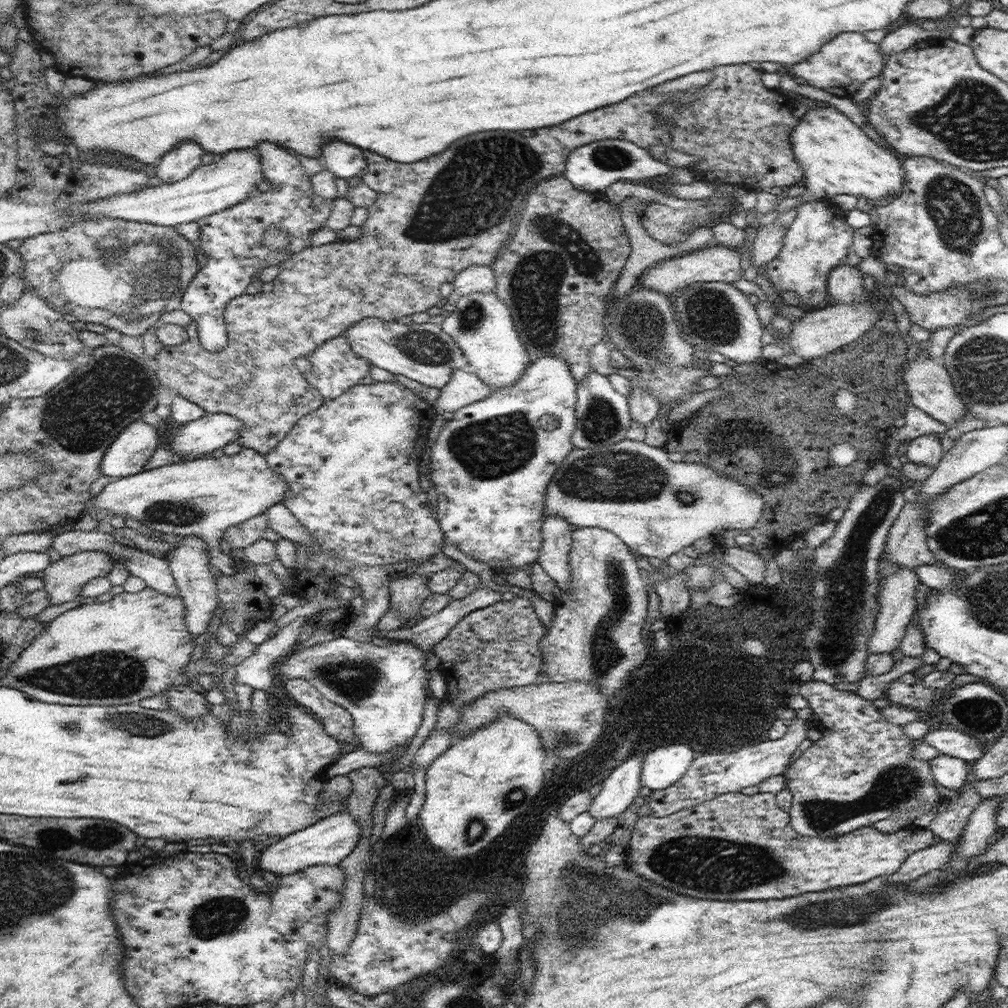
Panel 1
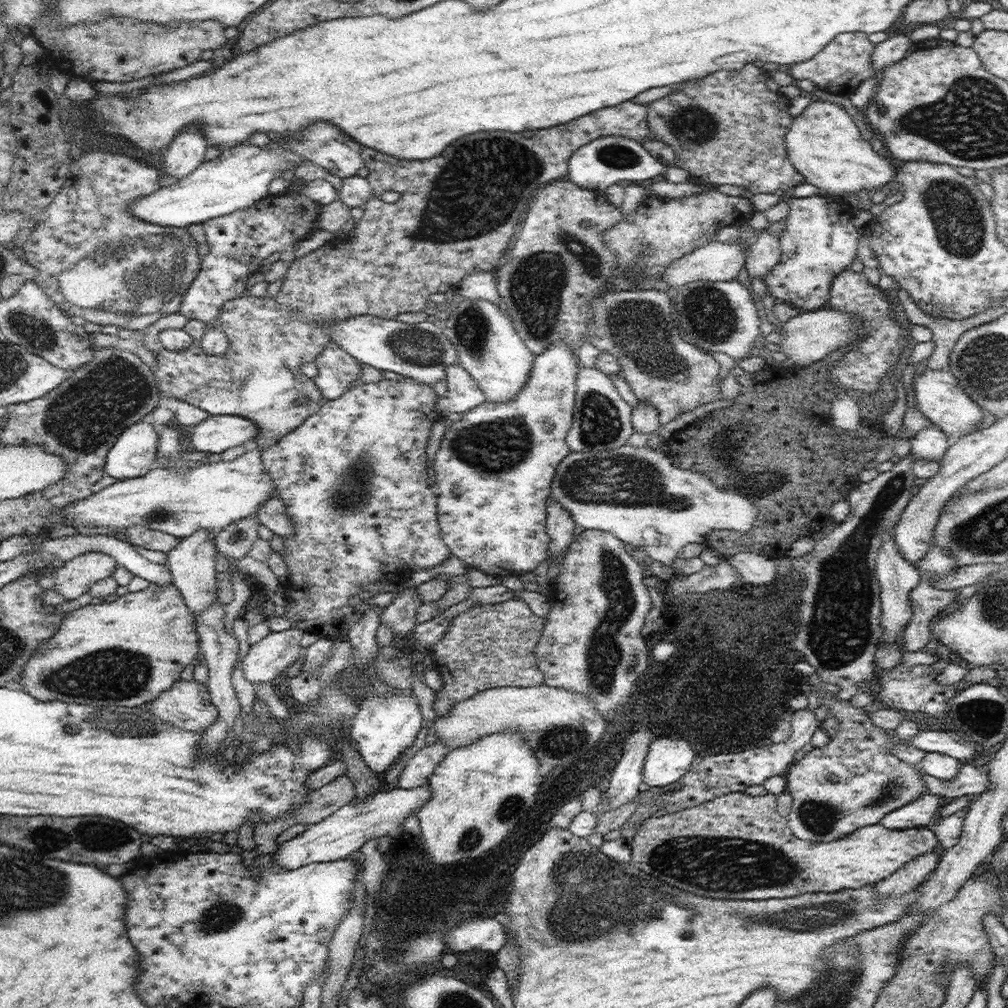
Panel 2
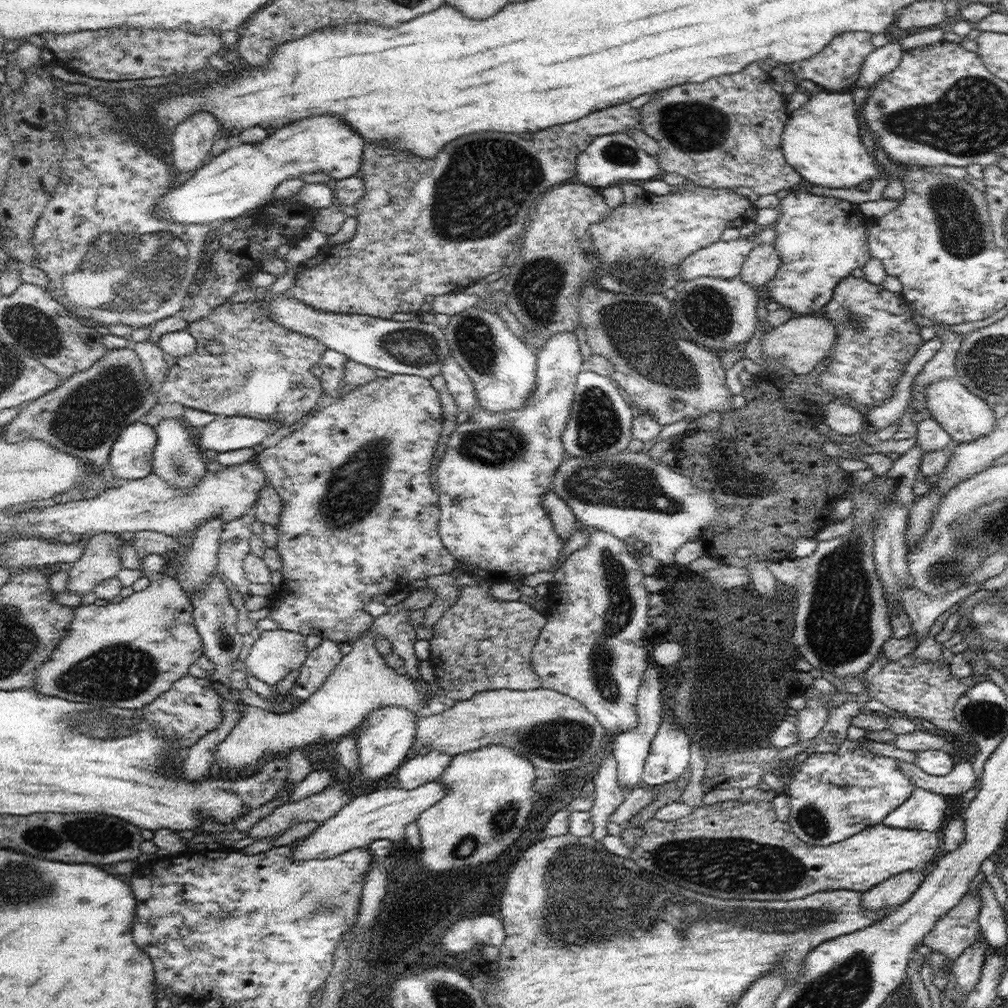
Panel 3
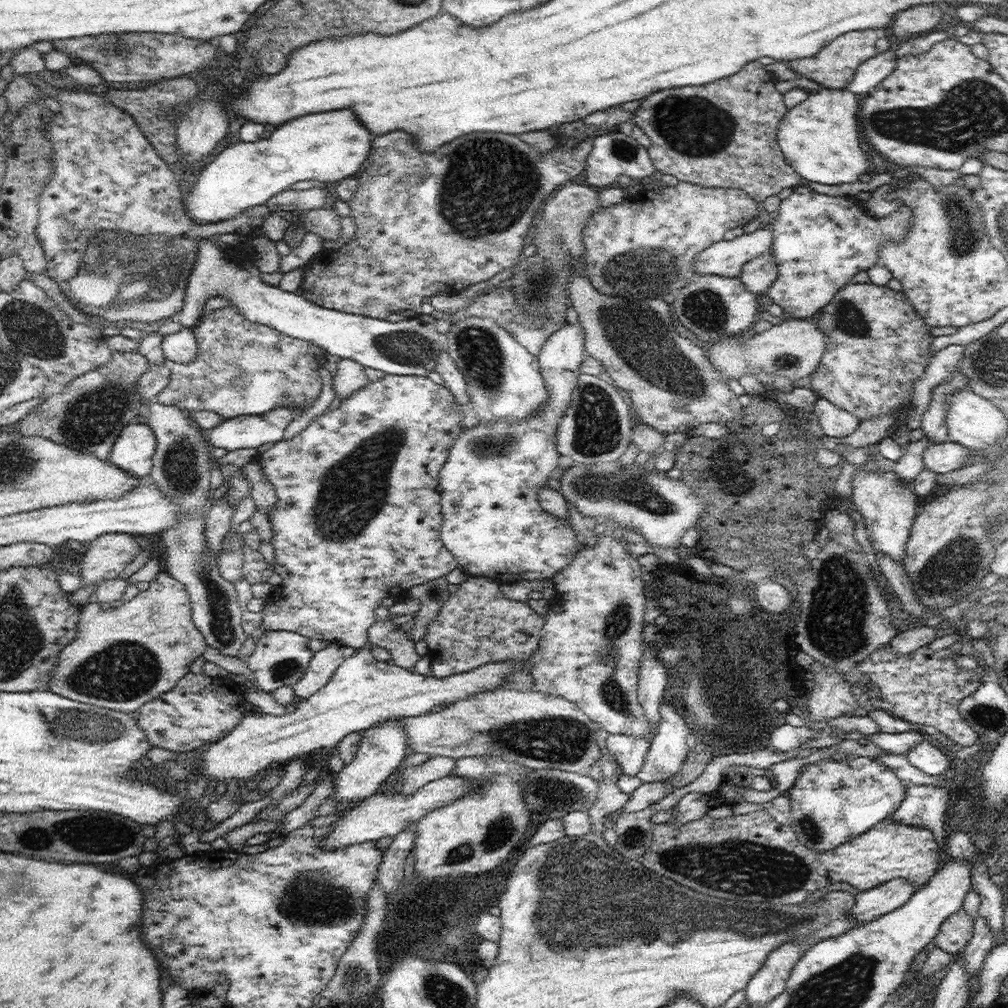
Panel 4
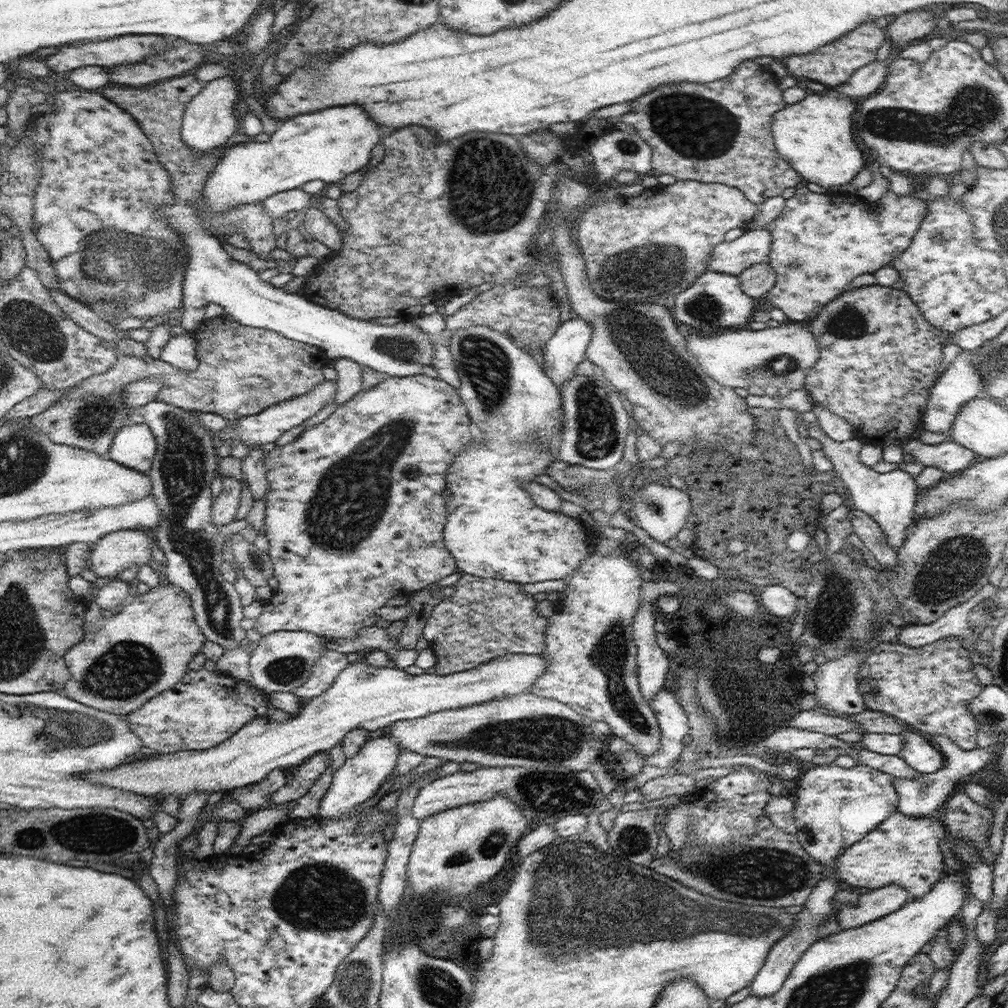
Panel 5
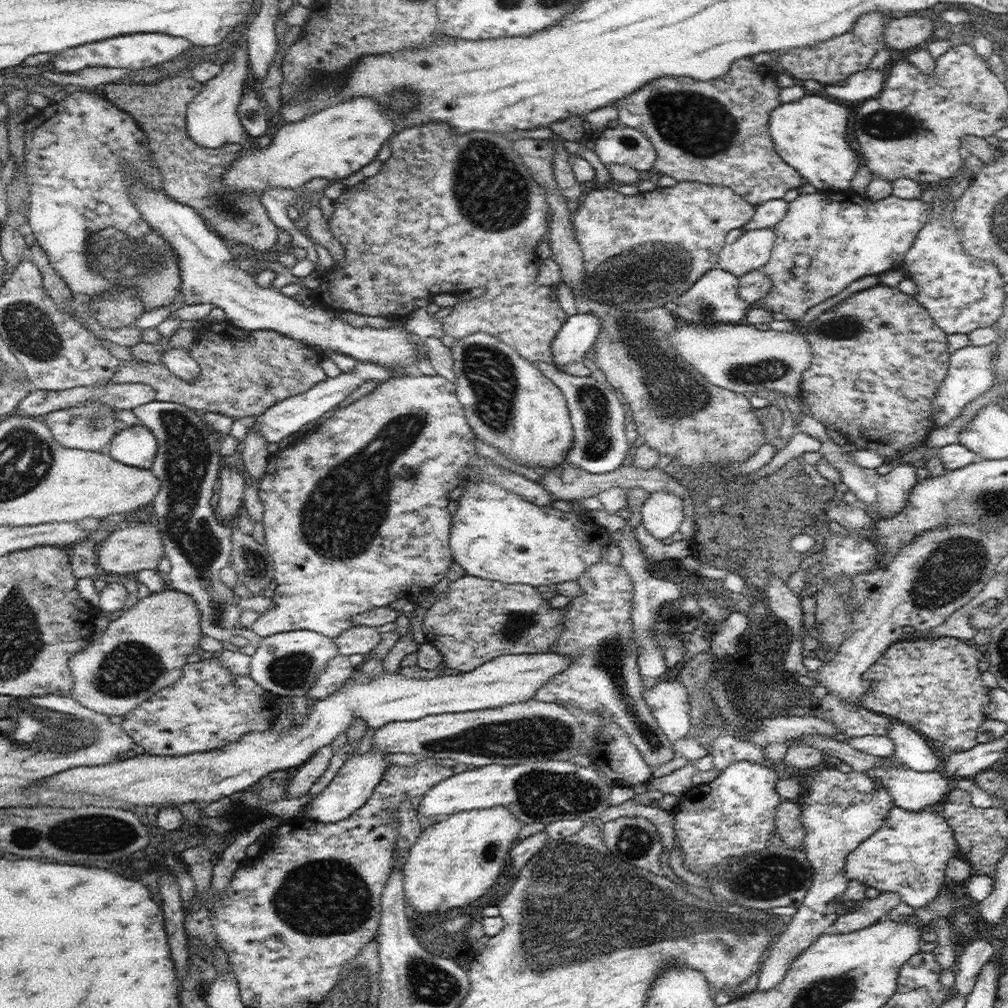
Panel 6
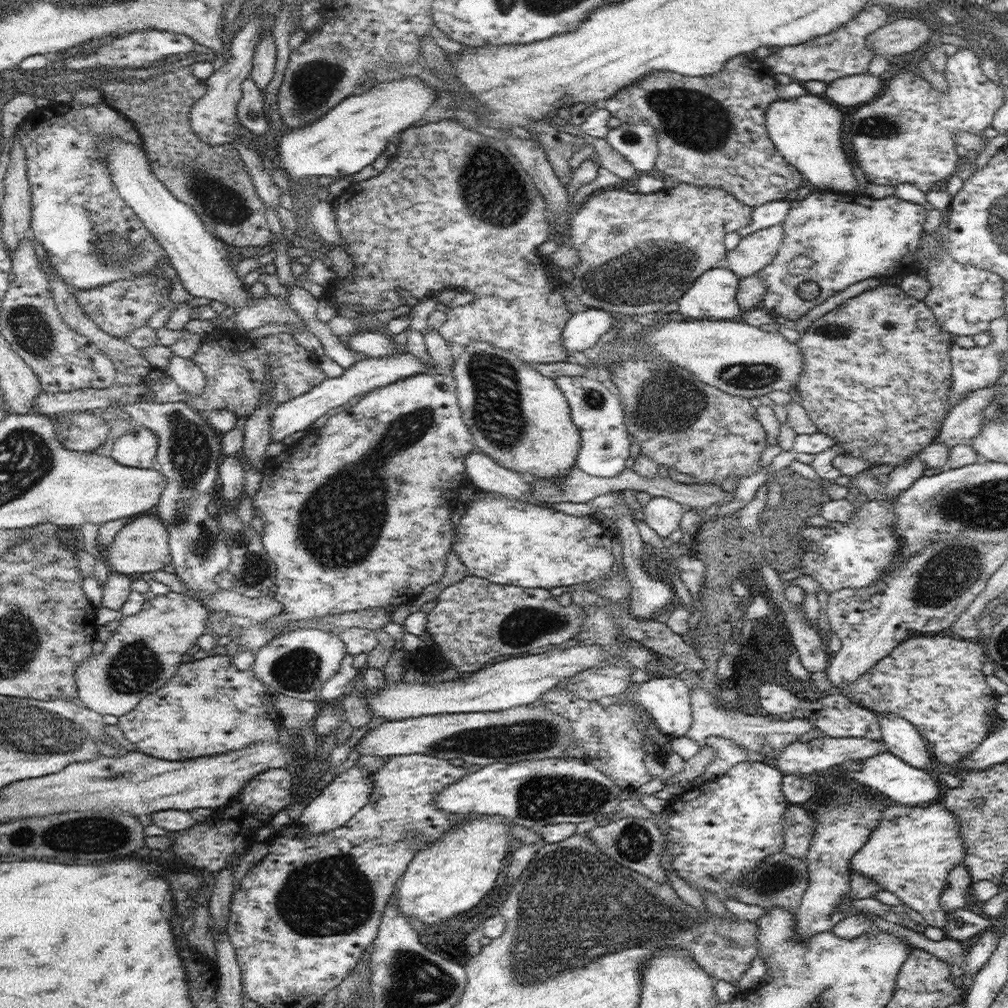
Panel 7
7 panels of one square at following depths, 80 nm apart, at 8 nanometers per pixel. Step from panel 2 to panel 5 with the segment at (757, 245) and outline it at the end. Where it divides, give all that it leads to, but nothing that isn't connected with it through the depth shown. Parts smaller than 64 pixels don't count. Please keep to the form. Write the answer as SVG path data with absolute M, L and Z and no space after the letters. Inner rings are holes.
M768 256L760 264L753 264L738 276L744 294L750 298L764 296L775 285L775 272Z

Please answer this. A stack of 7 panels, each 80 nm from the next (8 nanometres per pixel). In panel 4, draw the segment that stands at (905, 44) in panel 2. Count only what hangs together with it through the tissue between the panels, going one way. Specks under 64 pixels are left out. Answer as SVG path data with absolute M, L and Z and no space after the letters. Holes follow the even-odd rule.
M895 49L878 52L876 56L863 62L854 73L854 78L847 89L859 97L867 96L880 85L882 80L895 69L897 57Z

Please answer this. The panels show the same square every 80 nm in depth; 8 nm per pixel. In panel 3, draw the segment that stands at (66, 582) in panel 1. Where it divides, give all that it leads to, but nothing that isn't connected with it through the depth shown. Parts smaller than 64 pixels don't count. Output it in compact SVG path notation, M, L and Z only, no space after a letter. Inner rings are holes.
M98 533L87 542L80 559L71 564L67 590L76 594L88 594L103 580L116 577L124 568L120 556L123 537L111 533Z

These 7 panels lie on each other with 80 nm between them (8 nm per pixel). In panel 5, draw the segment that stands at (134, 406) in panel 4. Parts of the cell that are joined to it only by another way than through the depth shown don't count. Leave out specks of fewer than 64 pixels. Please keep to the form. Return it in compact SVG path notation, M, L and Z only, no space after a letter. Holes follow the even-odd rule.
M224 313L214 319L204 320L194 335L197 341L195 349L199 362L196 370L180 370L160 358L153 359L150 356L132 356L128 353L117 352L117 361L104 374L87 378L72 387L50 408L30 417L30 426L36 428L36 432L46 432L46 436L54 443L94 452L102 457L108 455L116 432L123 428L124 421L133 411L123 401L123 390L129 382L147 377L160 378L161 389L157 396L160 401L193 413L214 412L225 417L227 421L236 421L244 416L260 414L265 408L279 402L311 393L316 385L325 380L323 367L329 363L329 360L320 349L314 348L313 345L297 344L278 332L244 326L231 318L229 314Z

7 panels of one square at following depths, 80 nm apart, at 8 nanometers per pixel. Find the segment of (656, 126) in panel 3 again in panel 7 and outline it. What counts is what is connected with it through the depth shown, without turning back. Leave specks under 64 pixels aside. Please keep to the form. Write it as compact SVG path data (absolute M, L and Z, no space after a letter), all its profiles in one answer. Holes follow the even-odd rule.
M749 54L738 55L725 62L718 74L710 76L694 78L666 70L650 72L604 100L601 106L622 123L646 121L655 128L659 148L655 167L664 172L666 178L696 186L722 188L736 200L758 207L772 200L784 200L790 190L797 191L806 183L803 174L778 152L767 131L766 109L781 94L775 75L763 60Z

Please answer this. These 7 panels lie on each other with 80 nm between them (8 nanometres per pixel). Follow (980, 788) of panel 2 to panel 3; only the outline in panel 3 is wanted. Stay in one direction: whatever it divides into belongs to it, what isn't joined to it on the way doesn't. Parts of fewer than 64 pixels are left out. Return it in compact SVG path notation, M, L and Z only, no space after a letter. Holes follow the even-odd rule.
M960 755L956 759L952 772L949 772L946 776L928 774L914 762L904 762L898 759L897 764L899 764L902 772L912 781L914 786L922 787L944 796L959 795L970 790L970 788L974 788L976 781L980 784L980 779L977 780L976 774L971 768L970 758Z

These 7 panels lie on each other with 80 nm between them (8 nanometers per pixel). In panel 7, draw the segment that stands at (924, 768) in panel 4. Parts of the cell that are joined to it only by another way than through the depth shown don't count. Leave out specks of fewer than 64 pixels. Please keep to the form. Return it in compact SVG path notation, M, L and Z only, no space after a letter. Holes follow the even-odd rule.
M879 714L880 730L888 752L917 769L926 768L932 755L928 755L925 738L918 729L899 714Z

